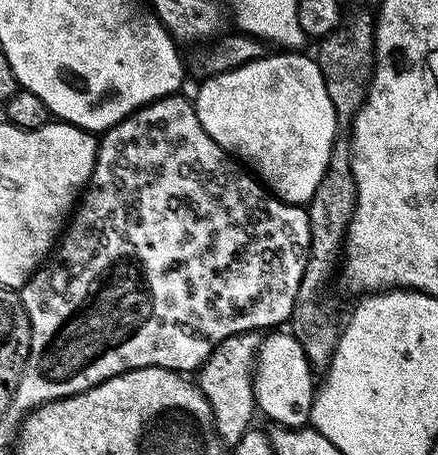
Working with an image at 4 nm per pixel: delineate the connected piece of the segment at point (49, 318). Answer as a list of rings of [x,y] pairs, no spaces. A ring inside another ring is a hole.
[[[183,94],[162,96],[161,99],[155,100],[152,104],[146,104],[144,108],[138,108],[138,110],[132,112],[127,119],[122,120],[121,123],[115,124],[112,128],[109,128],[106,132],[102,133],[101,139],[99,140],[99,152],[95,155],[95,169],[91,171],[89,187],[82,193],[81,203],[78,205],[77,211],[74,213],[73,219],[70,221],[69,227],[65,232],[65,239],[62,241],[62,244],[64,243],[64,252],[61,253],[59,257],[56,255],[54,258],[48,259],[45,266],[40,268],[22,288],[18,289],[19,297],[23,300],[25,310],[31,319],[31,353],[29,354],[31,368],[43,368],[43,388],[51,388],[51,397],[54,400],[55,392],[66,392],[68,396],[74,396],[76,392],[88,392],[90,388],[95,388],[99,384],[105,383],[109,378],[120,376],[122,372],[131,372],[134,368],[169,368],[180,374],[194,373],[196,370],[203,367],[203,361],[211,355],[211,349],[216,348],[225,338],[236,336],[239,332],[254,332],[256,330],[264,330],[263,328],[271,330],[276,326],[286,325],[288,321],[290,321],[291,312],[295,308],[295,302],[299,295],[299,284],[303,280],[303,271],[307,265],[309,249],[311,247],[311,217],[308,209],[298,204],[287,204],[285,201],[279,199],[278,196],[268,191],[268,189],[264,187],[264,185],[260,183],[260,181],[256,179],[256,177],[252,175],[242,163],[236,162],[230,155],[219,154],[223,156],[205,156],[203,158],[199,156],[191,157],[190,152],[203,152],[206,148],[209,148],[207,135],[201,126],[201,122],[197,118],[194,103],[192,103],[188,97],[186,100],[186,98],[183,97]],[[155,142],[157,142],[157,146],[167,146],[167,144],[169,144],[169,146],[171,146],[169,150],[173,150],[173,152],[157,152],[159,156],[163,156],[163,154],[171,156],[171,158],[165,158],[165,164],[169,164],[171,168],[175,168],[175,166],[183,166],[183,168],[177,168],[177,184],[175,184],[173,188],[171,188],[169,184],[159,186],[159,194],[155,194],[155,162],[161,160],[161,164],[163,164],[163,158],[155,158]]]

